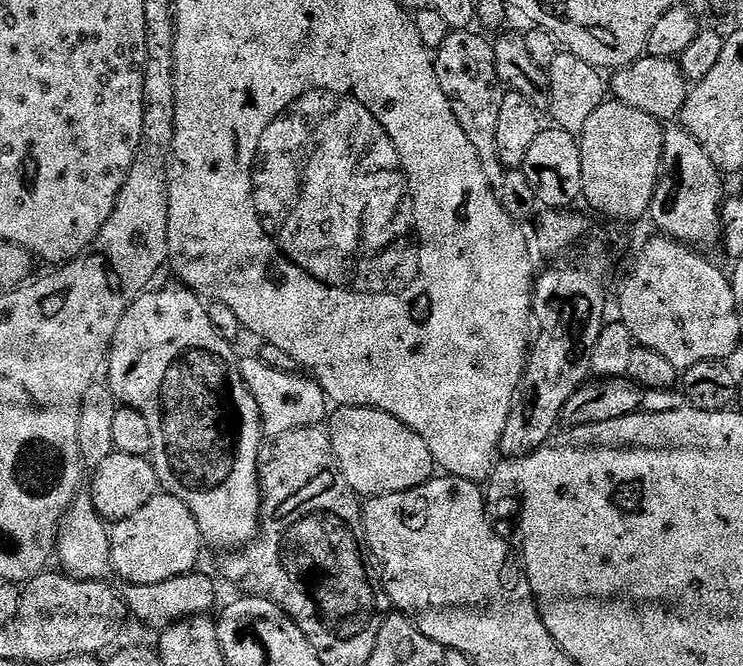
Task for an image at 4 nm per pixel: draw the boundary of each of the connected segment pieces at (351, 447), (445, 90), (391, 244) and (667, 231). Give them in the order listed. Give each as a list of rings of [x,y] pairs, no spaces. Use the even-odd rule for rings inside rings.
[[[337,407],[327,421],[326,431],[342,478],[346,478],[361,498],[414,490],[433,479],[434,461],[430,446],[426,446],[410,426],[382,410]]]
[[[452,30],[449,31],[446,42],[435,49],[434,59],[438,86],[442,86],[442,94],[446,94],[446,102],[450,102],[454,118],[458,118],[458,126],[466,130],[470,146],[478,150],[478,158],[482,162],[482,170],[486,170],[486,178],[493,188],[500,190],[503,189],[506,169],[498,158],[498,113],[502,111],[502,98],[506,89],[494,66],[492,45],[491,39],[479,36],[476,30]]]
[[[307,92],[302,98],[295,100],[284,113],[270,126],[266,126],[266,134],[262,134],[262,142],[258,142],[256,166],[252,169],[252,201],[256,204],[256,213],[264,221],[268,235],[276,241],[276,247],[293,260],[303,272],[310,274],[331,288],[345,288],[351,292],[403,292],[414,282],[420,269],[420,250],[414,239],[414,221],[412,219],[412,192],[408,189],[408,179],[400,161],[398,150],[394,150],[394,142],[386,130],[382,130],[382,122],[362,106],[355,96],[343,96],[333,92]]]
[[[683,126],[665,127],[660,170],[660,183],[654,190],[650,209],[650,220],[656,223],[655,231],[689,246],[717,243],[720,240],[720,206],[726,199],[726,193],[724,184],[720,181],[720,169],[714,166],[714,162],[710,162],[710,154],[706,154],[706,150],[698,146],[698,138],[694,138]]]

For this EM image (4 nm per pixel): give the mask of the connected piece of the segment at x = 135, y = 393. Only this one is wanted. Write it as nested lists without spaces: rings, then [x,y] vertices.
[[[179,282],[168,284],[165,288],[153,287],[146,290],[136,299],[122,314],[122,322],[118,322],[118,330],[112,339],[112,347],[108,353],[106,361],[106,383],[108,389],[114,393],[117,401],[125,408],[132,408],[142,418],[146,418],[146,426],[150,426],[150,439],[154,441],[152,447],[151,461],[154,470],[160,479],[161,489],[167,495],[178,498],[186,502],[190,514],[198,522],[198,530],[205,541],[217,544],[220,548],[227,550],[239,550],[252,543],[256,539],[260,530],[260,506],[262,497],[260,495],[260,449],[262,441],[265,439],[264,426],[260,422],[260,411],[258,402],[254,402],[254,394],[246,386],[246,382],[240,373],[240,360],[236,356],[236,348],[214,330],[214,322],[210,322],[208,313],[208,304],[196,293],[191,292],[189,288]]]

